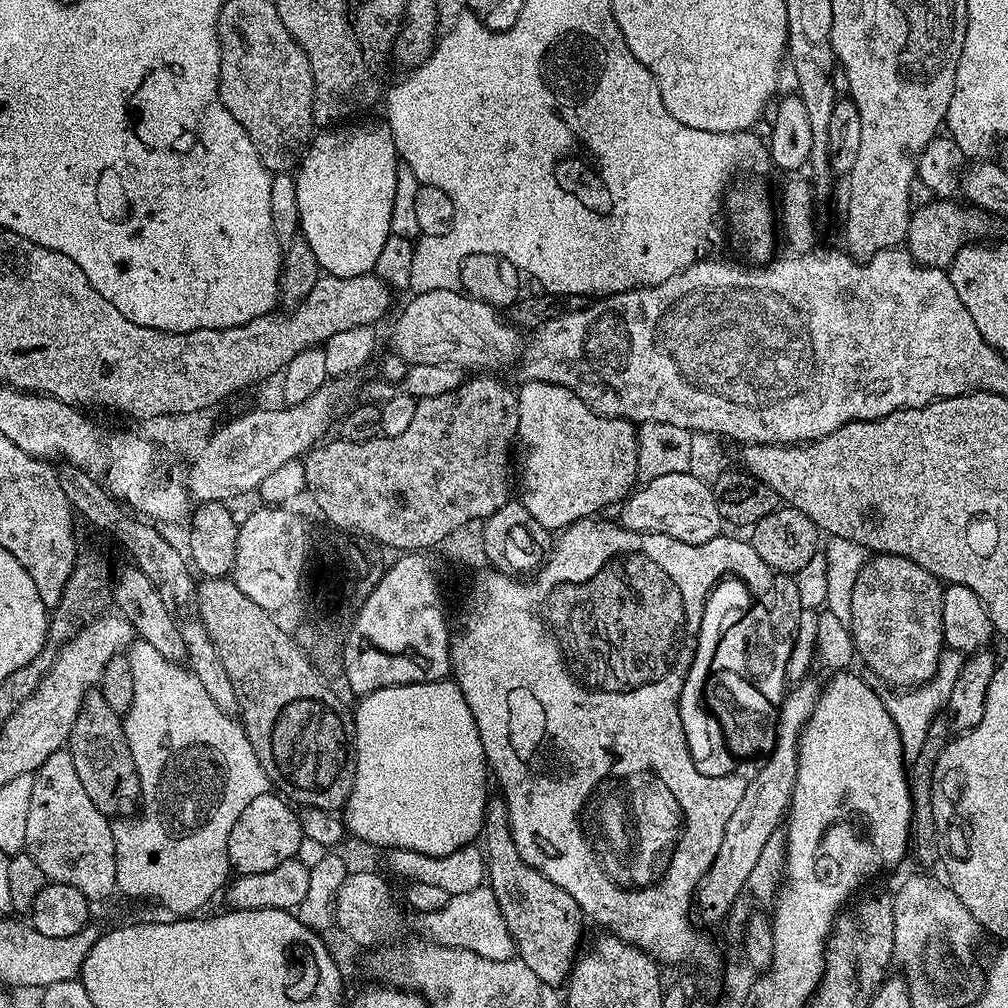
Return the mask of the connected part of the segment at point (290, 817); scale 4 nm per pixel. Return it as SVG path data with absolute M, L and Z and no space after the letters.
M266 791L255 798L234 824L228 843L228 862L244 878L274 870L282 862L293 859L302 843L297 809L285 797Z

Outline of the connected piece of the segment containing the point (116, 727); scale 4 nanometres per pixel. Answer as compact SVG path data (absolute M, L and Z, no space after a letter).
M93 690L85 696L78 710L78 718L74 718L74 726L68 735L66 750L74 758L74 770L78 770L78 779L86 795L94 806L98 806L103 816L128 818L137 811L140 778L124 733L124 721L121 713L111 709L99 691Z

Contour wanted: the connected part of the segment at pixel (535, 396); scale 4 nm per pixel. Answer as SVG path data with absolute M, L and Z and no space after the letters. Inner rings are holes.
M524 380L516 392L518 402L518 448L524 451L520 460L519 503L534 514L535 520L549 530L563 530L580 520L595 517L607 504L619 505L633 491L634 473L638 470L639 438L637 425L631 420L617 420L593 412L566 386L550 382Z

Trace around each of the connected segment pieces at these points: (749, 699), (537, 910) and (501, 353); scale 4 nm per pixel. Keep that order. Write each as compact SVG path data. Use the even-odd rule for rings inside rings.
M715 671L704 690L705 703L719 722L723 747L736 758L768 755L776 744L779 709L748 679L726 671Z
M503 798L489 799L484 811L482 829L483 851L486 853L486 884L498 898L498 910L506 918L508 933L516 943L516 956L523 964L530 966L542 982L560 986L568 979L574 961L577 959L576 947L584 932L586 915L570 894L562 886L554 886L550 878L538 874L518 854L510 830L510 814Z
M436 286L429 292L417 292L411 297L413 300L401 310L392 328L395 355L408 365L454 364L464 370L476 368L472 370L487 370L492 374L499 368L508 368L511 364L513 367L522 355L521 329L508 323L485 300L476 300L453 288Z

